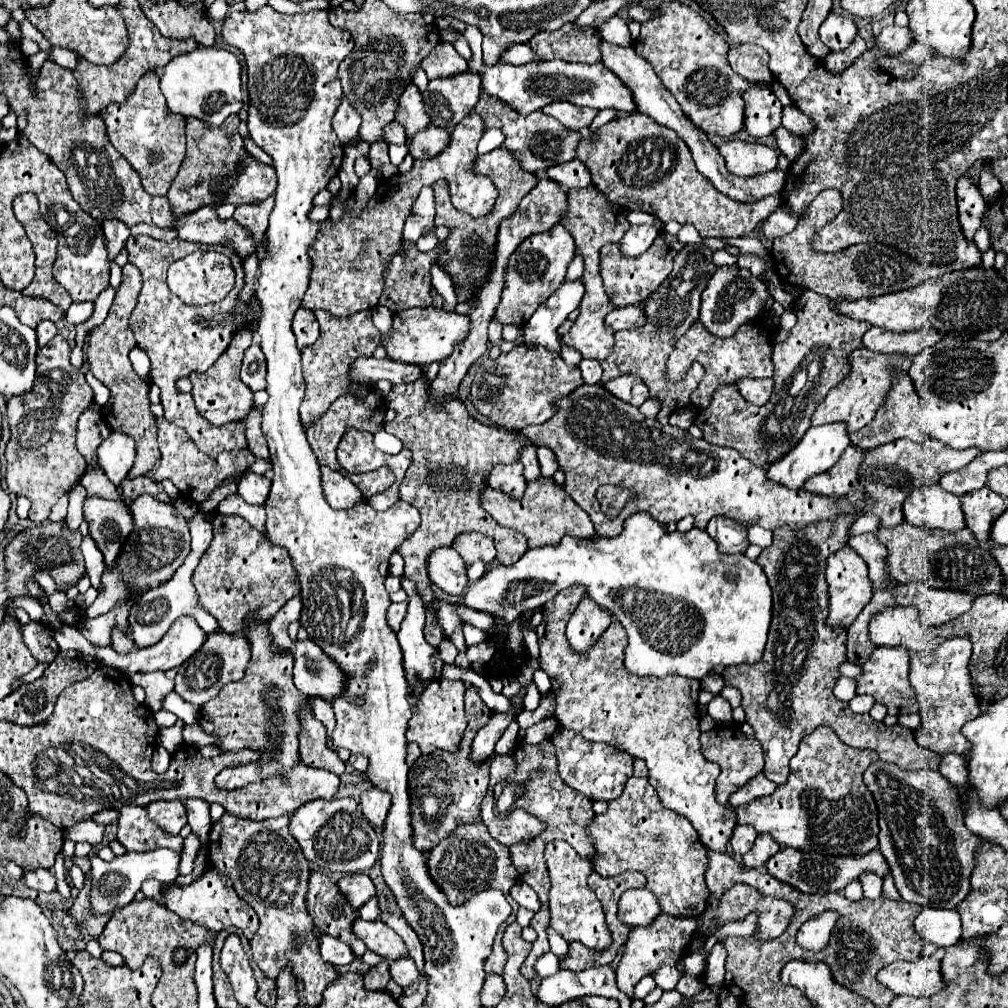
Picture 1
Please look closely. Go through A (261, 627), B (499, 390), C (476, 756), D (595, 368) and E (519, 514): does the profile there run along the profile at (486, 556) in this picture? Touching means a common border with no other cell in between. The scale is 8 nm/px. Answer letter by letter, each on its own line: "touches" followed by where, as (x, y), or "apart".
A: apart
B: apart
C: apart
D: apart
E: apart

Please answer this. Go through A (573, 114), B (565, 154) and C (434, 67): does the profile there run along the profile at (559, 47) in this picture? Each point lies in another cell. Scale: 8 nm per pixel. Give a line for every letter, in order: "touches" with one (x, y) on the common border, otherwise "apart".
A: apart
B: apart
C: apart

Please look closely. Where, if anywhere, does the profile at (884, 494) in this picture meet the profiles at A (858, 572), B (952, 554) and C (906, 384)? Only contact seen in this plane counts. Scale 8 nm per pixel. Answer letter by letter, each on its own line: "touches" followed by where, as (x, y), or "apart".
A: apart
B: touches (891, 528)
C: touches (898, 439)

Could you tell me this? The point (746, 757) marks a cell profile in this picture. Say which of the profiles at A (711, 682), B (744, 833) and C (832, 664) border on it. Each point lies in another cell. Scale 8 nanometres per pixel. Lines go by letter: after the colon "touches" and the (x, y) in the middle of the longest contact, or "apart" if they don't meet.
A: apart
B: apart
C: touches (761, 749)

